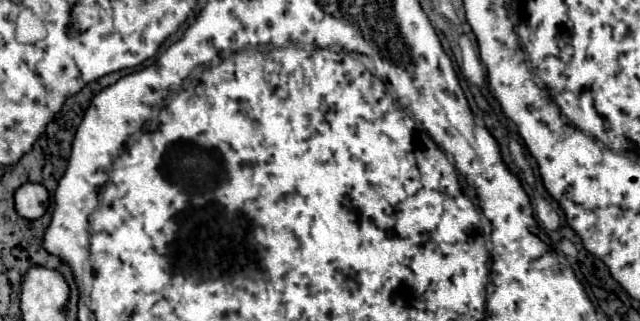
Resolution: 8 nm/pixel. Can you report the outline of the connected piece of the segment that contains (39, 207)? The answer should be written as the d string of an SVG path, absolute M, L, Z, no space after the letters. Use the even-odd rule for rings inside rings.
M24 184L16 192L18 214L28 220L44 216L48 202L50 202L50 194L42 184Z

